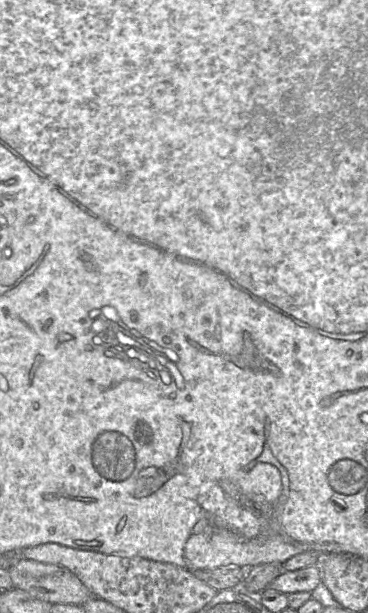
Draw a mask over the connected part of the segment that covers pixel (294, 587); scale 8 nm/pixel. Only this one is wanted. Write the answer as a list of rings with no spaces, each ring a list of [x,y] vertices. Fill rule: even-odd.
[[[312,565],[295,571],[282,571],[267,588],[284,594],[312,592],[320,583],[321,573],[318,565]]]

